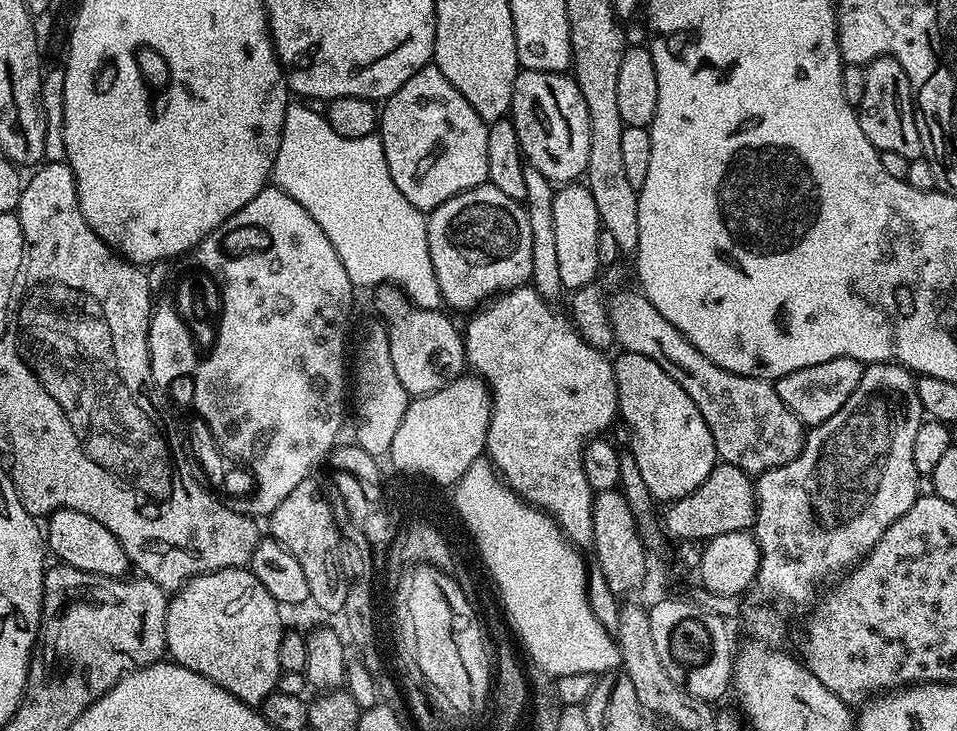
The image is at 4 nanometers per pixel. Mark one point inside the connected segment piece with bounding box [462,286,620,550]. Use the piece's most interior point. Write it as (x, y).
(551, 392)

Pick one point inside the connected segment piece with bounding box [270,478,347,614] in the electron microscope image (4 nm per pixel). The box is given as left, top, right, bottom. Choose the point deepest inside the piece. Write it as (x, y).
(303, 522)

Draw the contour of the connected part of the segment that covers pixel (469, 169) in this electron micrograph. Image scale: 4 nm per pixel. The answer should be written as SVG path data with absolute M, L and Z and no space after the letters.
M435 66L418 70L382 104L378 139L386 154L390 178L394 178L394 186L402 190L402 198L425 214L442 206L442 202L487 181L487 137L488 124L476 113L474 106L470 106L470 102L466 102L466 98L462 98L462 94L458 94L450 82L446 82L446 74Z

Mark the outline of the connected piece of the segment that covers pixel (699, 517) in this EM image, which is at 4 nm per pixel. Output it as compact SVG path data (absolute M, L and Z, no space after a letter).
M723 462L717 463L716 467L710 470L710 474L706 478L706 482L702 482L702 486L698 486L698 490L694 490L688 496L683 496L681 500L671 501L667 505L668 508L662 512L662 528L665 533L670 537L673 536L673 541L679 542L681 540L699 540L701 542L707 542L714 539L718 534L730 534L731 532L747 532L756 523L756 486L753 477L741 470L738 466L733 464L725 464Z

